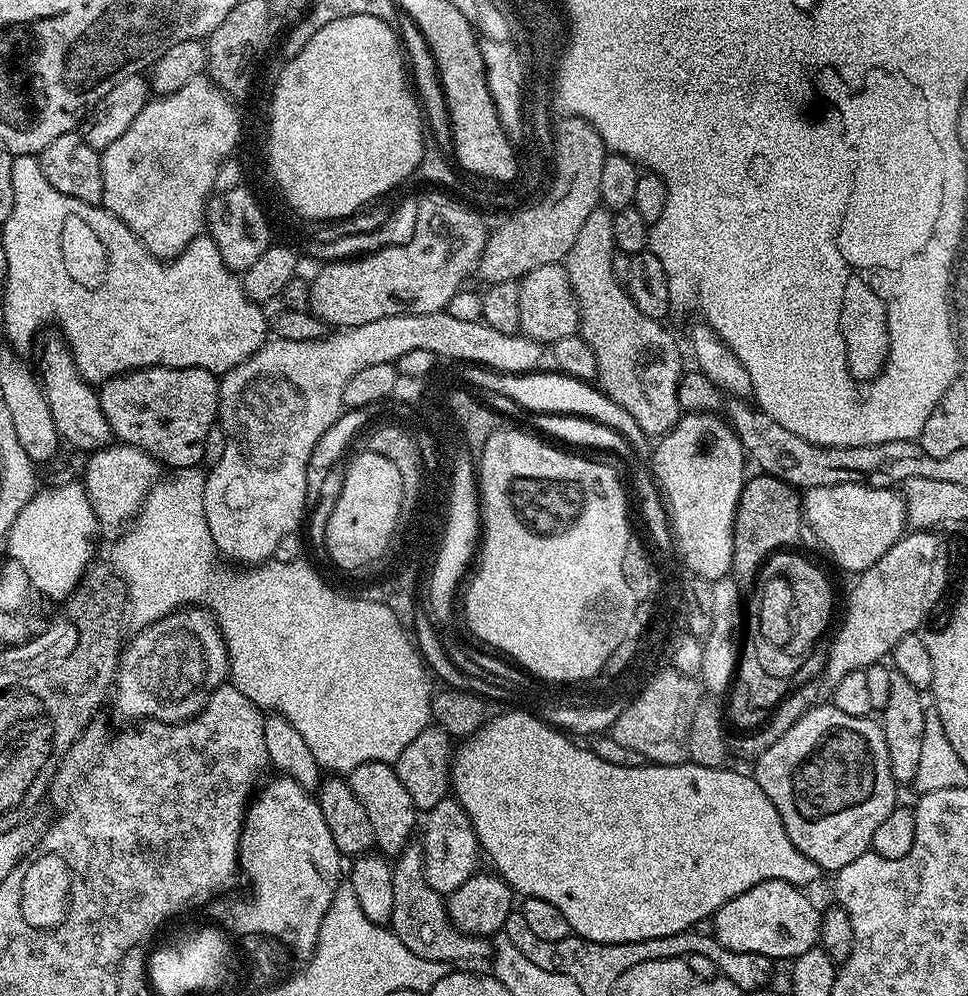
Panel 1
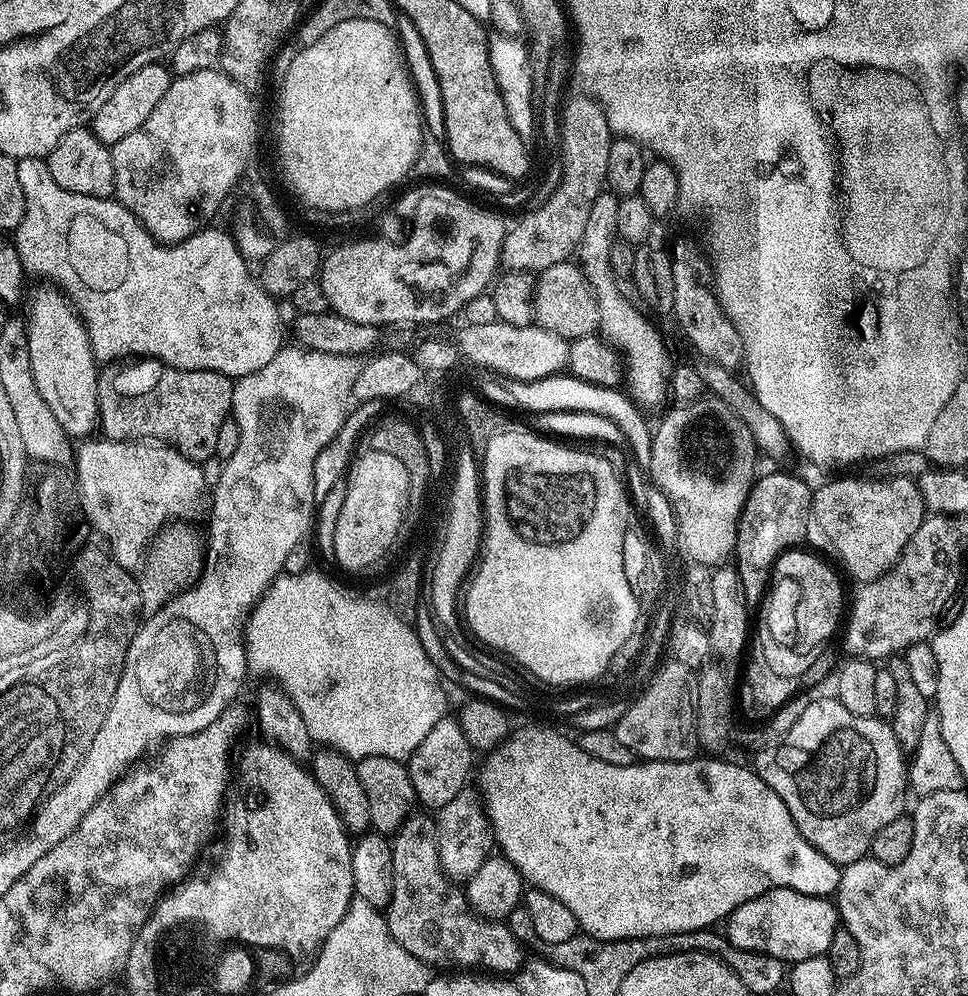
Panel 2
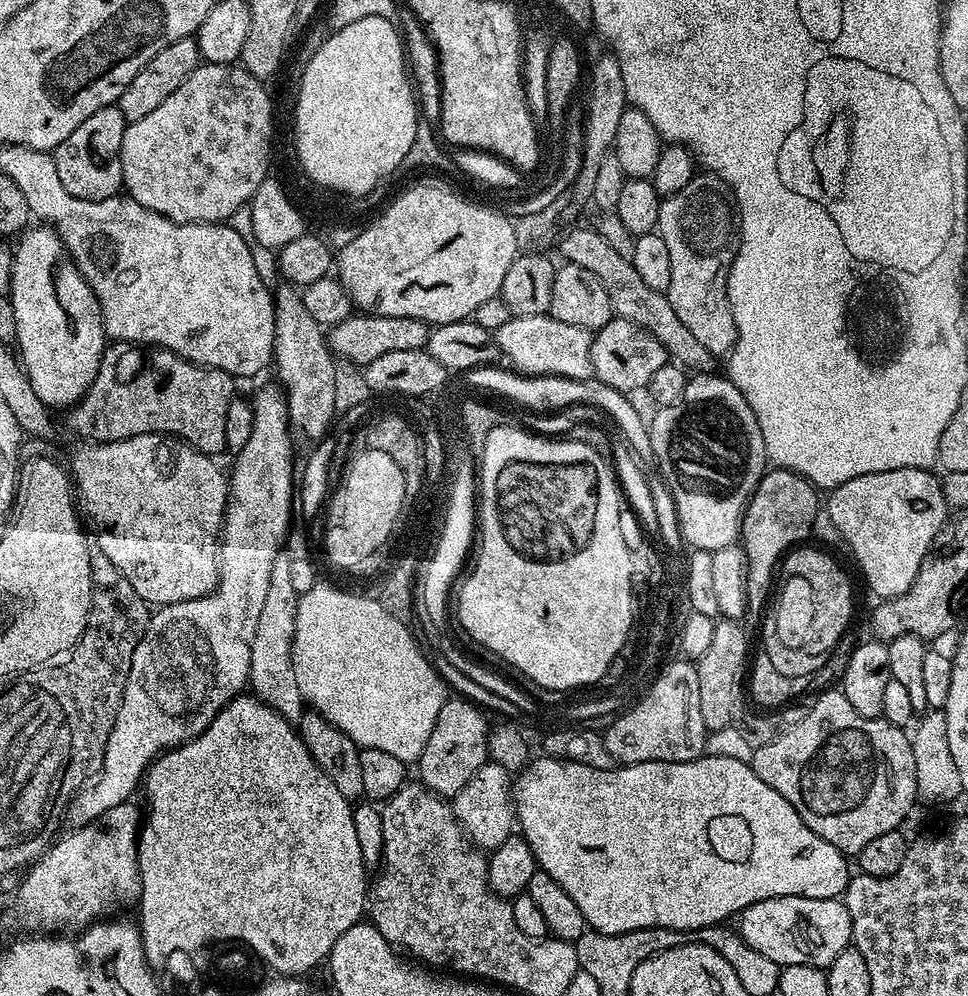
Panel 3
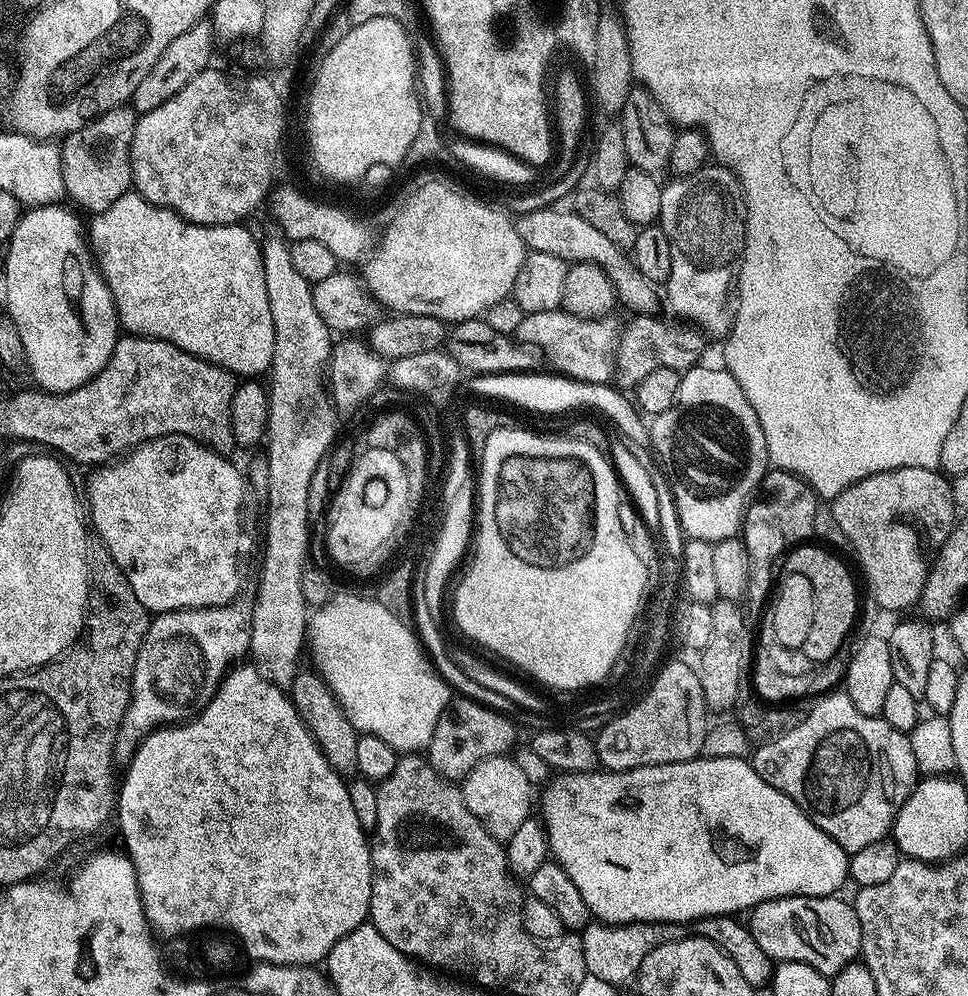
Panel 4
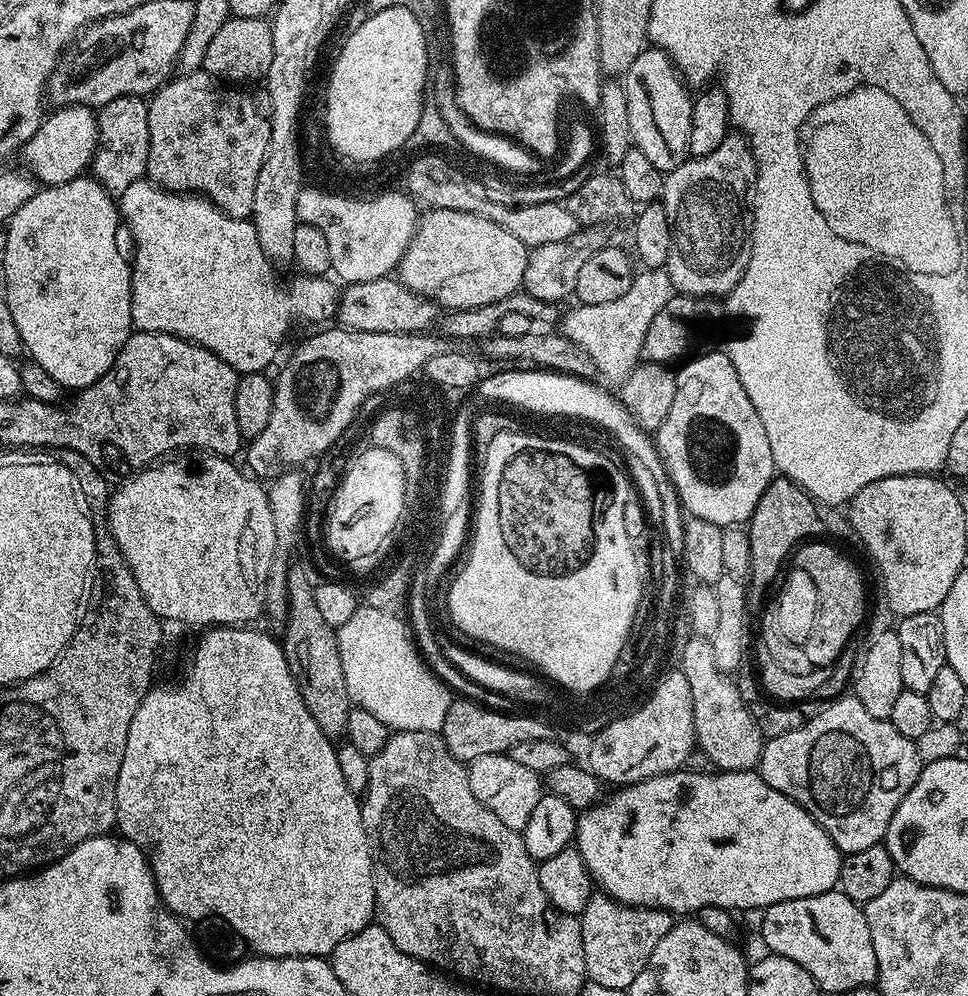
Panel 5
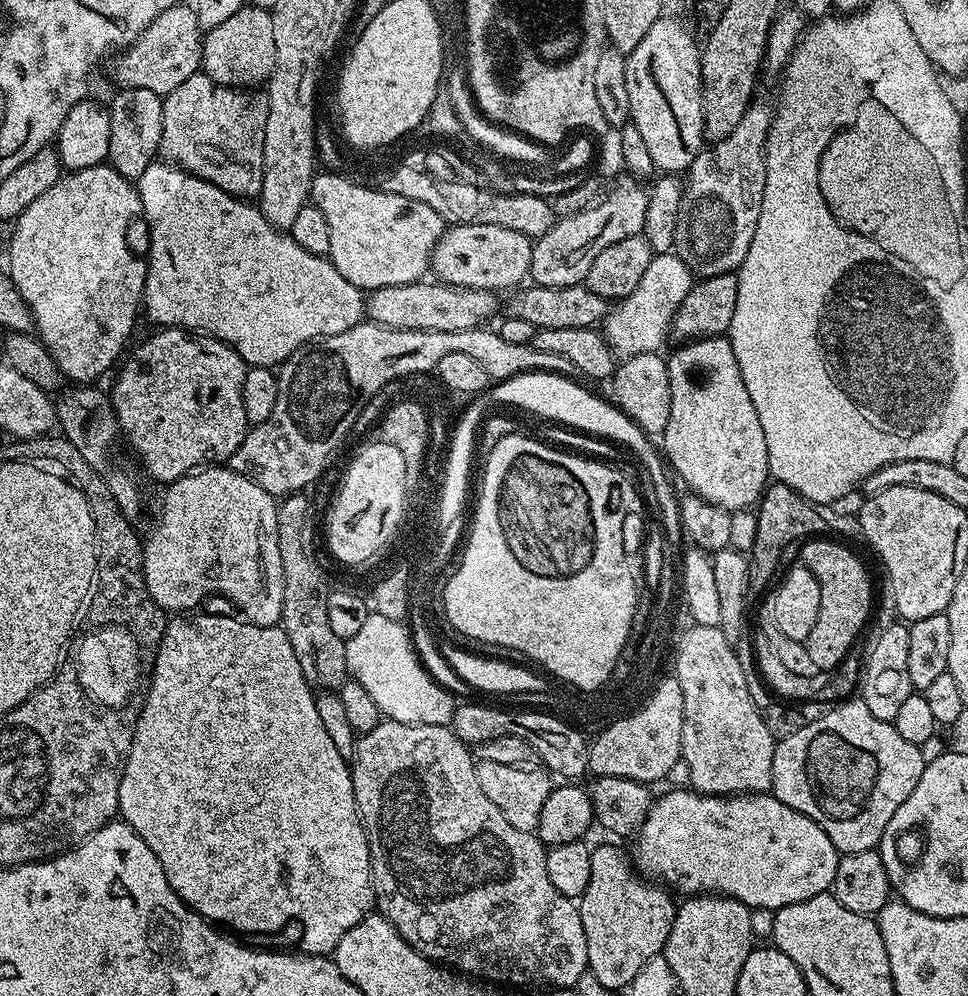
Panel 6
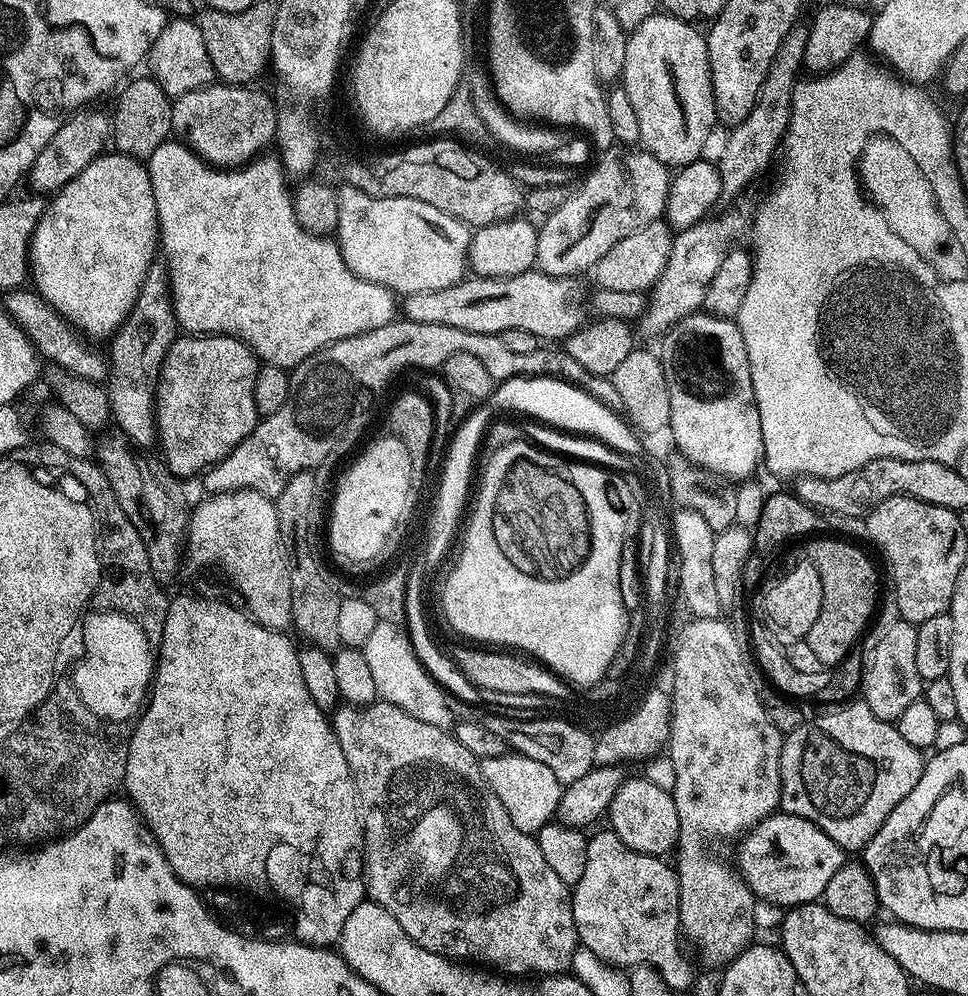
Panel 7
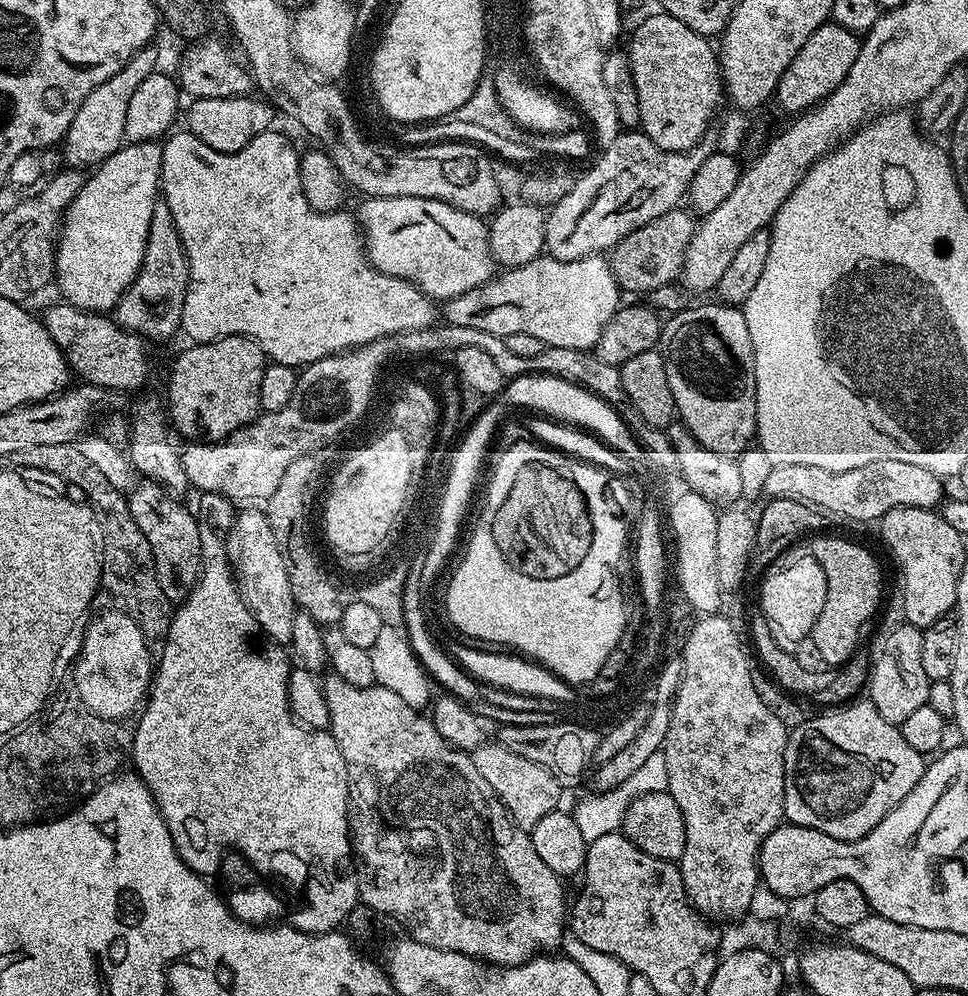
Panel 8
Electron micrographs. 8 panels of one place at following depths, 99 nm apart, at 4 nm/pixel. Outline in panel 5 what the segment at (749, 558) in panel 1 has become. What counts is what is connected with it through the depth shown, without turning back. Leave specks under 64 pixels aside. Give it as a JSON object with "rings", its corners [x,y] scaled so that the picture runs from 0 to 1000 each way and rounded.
{"rings":[[[803,477],[793,485],[787,500],[783,500],[783,508],[779,508],[776,522],[771,527],[775,540],[775,560],[777,561],[775,567],[777,586],[775,582],[775,589],[771,594],[774,611],[781,612],[781,609],[789,602],[789,590],[795,589],[794,591],[796,591],[803,585],[804,579],[811,569],[810,561],[813,558],[815,561],[819,557],[820,551],[836,540],[848,537],[847,533],[850,532],[851,526],[847,523],[846,512],[848,513],[844,503],[814,479]]]}

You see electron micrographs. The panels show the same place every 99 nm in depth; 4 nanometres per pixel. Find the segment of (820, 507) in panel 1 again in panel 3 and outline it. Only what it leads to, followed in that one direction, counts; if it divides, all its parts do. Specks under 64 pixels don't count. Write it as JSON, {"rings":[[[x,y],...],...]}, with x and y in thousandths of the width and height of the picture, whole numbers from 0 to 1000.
{"rings":[[[929,470],[915,472],[903,476],[890,476],[886,480],[878,480],[878,484],[868,486],[858,491],[856,502],[853,502],[853,518],[860,521],[862,529],[868,533],[870,541],[876,545],[897,590],[905,600],[920,600],[936,596],[950,575],[950,569],[963,547],[967,545],[967,538],[974,532],[980,521],[981,508],[975,499],[975,487],[972,479],[962,478],[962,473],[952,470]]]}

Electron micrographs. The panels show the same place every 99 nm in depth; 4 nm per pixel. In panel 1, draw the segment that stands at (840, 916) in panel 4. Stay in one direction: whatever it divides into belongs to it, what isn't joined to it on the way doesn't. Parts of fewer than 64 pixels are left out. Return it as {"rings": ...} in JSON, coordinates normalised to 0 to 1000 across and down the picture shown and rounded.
{"rings":[[[788,884],[783,886],[783,890],[775,890],[762,902],[754,902],[735,921],[733,931],[735,939],[739,940],[740,945],[746,950],[750,950],[759,956],[778,956],[793,960],[800,966],[817,966],[823,960],[833,958],[833,954],[844,951],[847,942],[847,922],[848,913],[839,909],[839,904],[834,900],[834,895],[827,894],[823,889],[814,887],[813,884]]]}

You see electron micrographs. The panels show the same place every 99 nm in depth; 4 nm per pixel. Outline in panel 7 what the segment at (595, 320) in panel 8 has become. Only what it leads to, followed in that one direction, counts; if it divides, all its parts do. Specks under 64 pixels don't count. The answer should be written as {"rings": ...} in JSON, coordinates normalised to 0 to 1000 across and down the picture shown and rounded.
{"rings":[[[551,271],[534,277],[493,277],[475,281],[469,287],[457,291],[436,291],[424,293],[415,301],[415,317],[428,323],[444,323],[452,327],[469,327],[473,331],[517,334],[519,331],[548,331],[548,335],[558,338],[562,343],[579,343],[590,333],[600,328],[599,309],[591,302],[582,280],[565,277],[562,273]]]}

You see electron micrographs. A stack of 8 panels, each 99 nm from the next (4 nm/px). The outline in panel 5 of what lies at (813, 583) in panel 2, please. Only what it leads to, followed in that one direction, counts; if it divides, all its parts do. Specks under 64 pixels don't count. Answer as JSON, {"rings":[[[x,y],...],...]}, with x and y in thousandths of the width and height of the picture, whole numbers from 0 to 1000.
{"rings":[[[843,540],[821,551],[821,569],[833,572],[841,589],[845,592],[845,620],[841,620],[841,633],[829,649],[837,661],[839,670],[852,671],[870,657],[875,647],[881,646],[884,634],[893,622],[893,578],[884,571],[884,566],[872,554],[867,554],[860,546],[850,546]]]}

